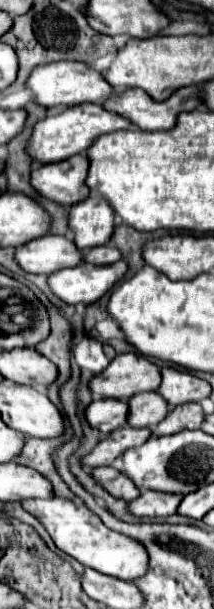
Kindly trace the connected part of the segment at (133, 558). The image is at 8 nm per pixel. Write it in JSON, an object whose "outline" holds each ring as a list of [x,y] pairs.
{"outline":[[[55,495],[51,499],[31,499],[21,503],[45,525],[55,545],[85,567],[91,567],[103,575],[111,575],[123,581],[135,581],[135,577],[143,577],[143,573],[147,573],[147,549],[143,549],[139,541],[107,529],[103,521],[95,513],[91,513],[81,501],[77,501],[75,505],[71,499]]]}

